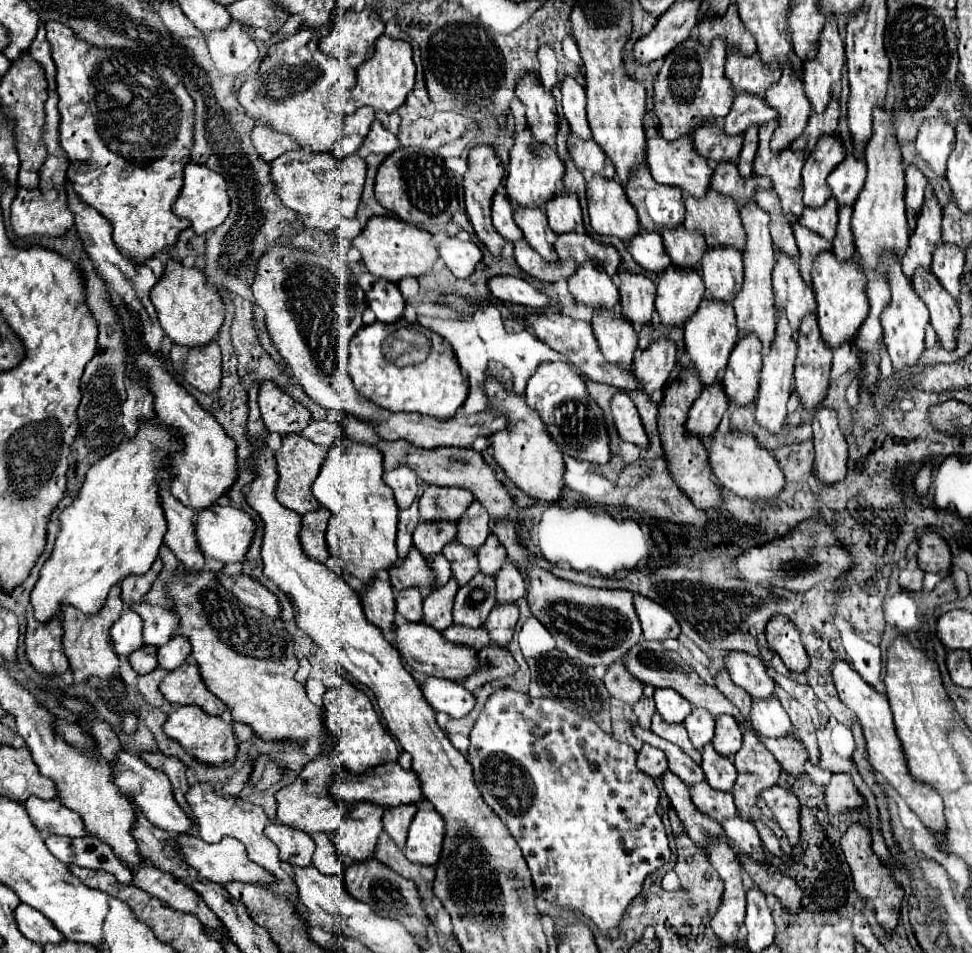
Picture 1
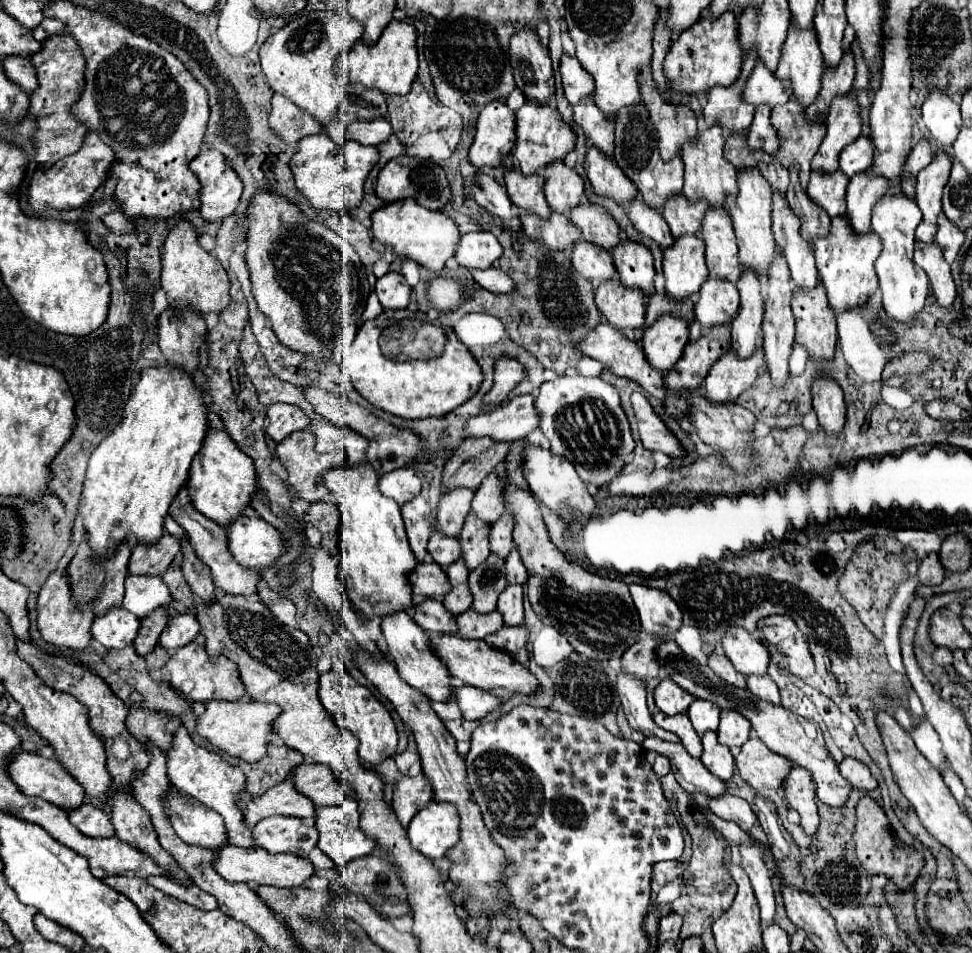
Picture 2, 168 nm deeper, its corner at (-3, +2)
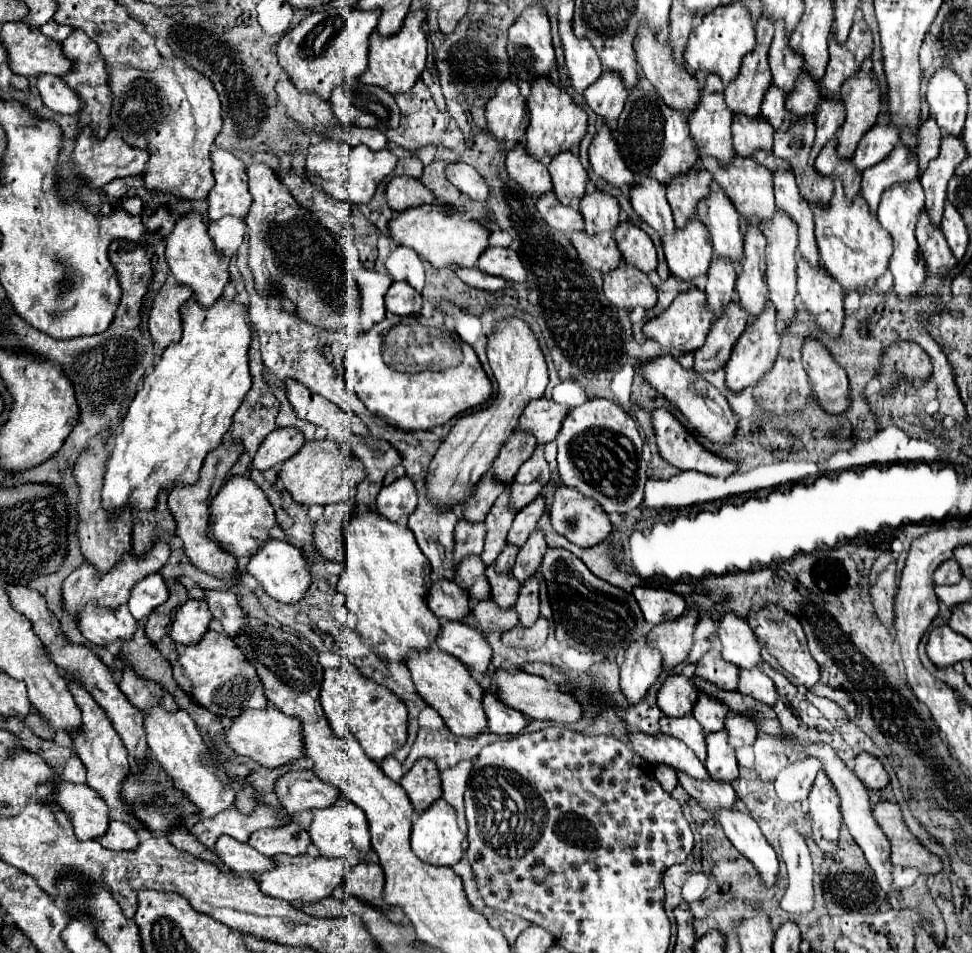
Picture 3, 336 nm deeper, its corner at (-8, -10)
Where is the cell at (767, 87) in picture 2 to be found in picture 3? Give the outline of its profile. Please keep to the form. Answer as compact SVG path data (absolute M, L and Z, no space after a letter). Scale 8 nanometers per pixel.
M776 22L774 28L774 40L770 44L770 52L768 52L768 64L770 64L770 72L772 72L772 86L778 86L778 90L782 90L784 94L790 94L796 86L798 76L802 74L802 58L788 48L788 38L784 36L782 30L782 22Z

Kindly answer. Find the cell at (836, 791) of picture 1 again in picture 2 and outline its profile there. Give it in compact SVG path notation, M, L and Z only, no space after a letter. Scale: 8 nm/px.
M843 758L843 762L839 764L839 772L851 782L853 788L857 790L863 790L863 792L869 792L869 790L875 790L877 788L877 780L875 776L869 772L867 764L863 764L861 760L857 758Z

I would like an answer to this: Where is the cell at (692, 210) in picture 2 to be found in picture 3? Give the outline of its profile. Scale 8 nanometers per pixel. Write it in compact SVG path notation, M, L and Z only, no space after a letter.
M702 170L700 174L688 172L686 176L678 176L670 182L668 202L672 206L676 228L684 228L690 218L696 214L696 206L710 194L712 174Z

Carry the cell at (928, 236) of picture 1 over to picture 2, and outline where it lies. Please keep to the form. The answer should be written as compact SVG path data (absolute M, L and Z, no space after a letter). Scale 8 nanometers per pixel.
M937 150L935 158L929 166L925 166L917 174L917 194L915 200L923 212L923 220L917 226L917 240L929 242L935 240L937 232L937 216L941 212L941 192L945 182L949 180L953 156L945 150Z

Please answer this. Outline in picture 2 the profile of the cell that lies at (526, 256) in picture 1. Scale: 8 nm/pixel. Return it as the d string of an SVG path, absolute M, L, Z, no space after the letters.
M521 210L521 222L525 236L533 240L543 240L551 250L571 252L573 244L583 238L581 230L577 230L577 226L573 226L573 222L565 214L551 212L549 218L543 220L533 212Z

